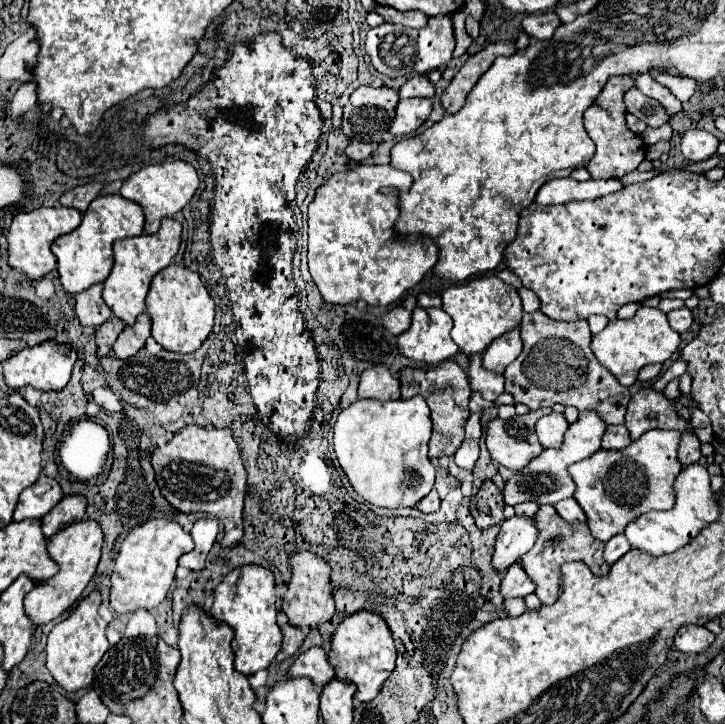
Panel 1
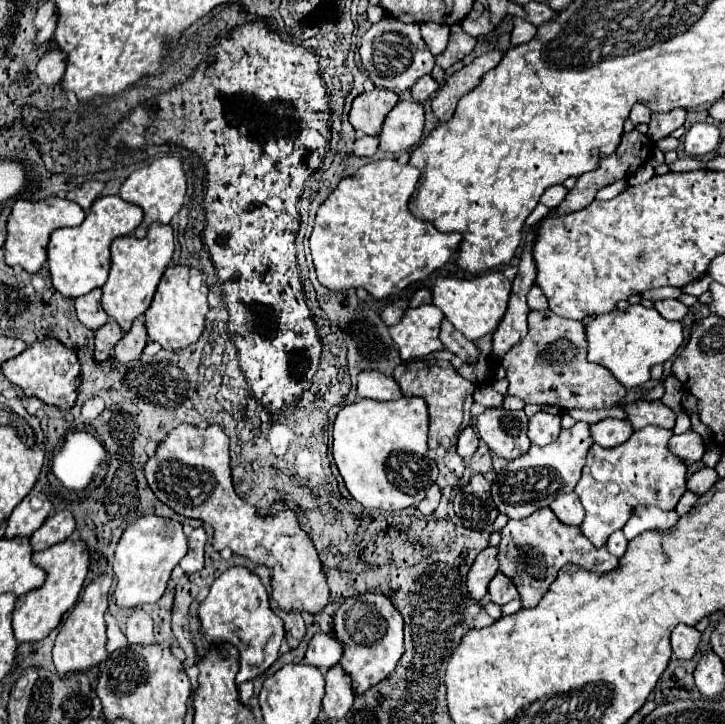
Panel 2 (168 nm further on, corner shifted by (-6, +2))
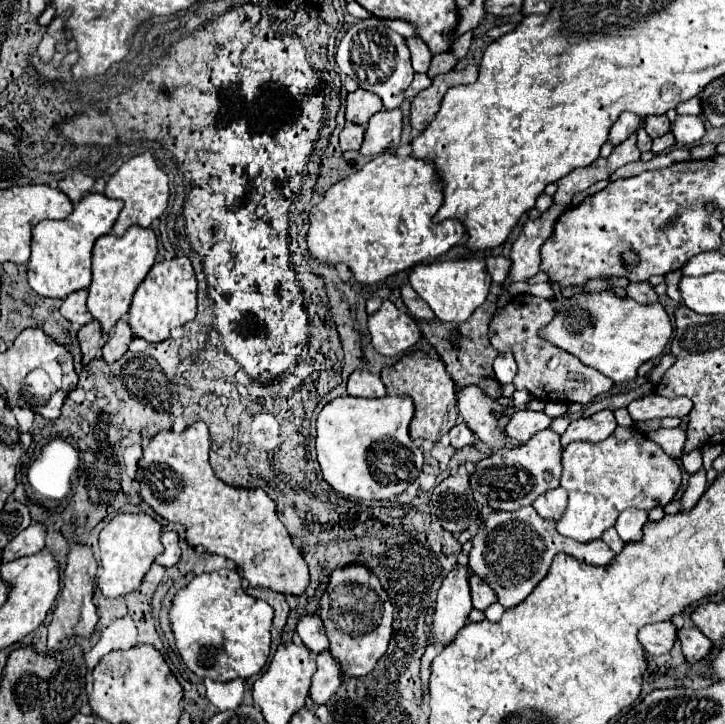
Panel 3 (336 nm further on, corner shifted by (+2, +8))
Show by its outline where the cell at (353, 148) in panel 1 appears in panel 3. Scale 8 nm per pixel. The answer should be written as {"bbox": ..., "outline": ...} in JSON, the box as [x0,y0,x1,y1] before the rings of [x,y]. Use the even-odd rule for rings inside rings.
{"bbox":[339,122,365,150],"outline":[[[347,122],[347,126],[339,134],[339,146],[341,146],[341,150],[359,150],[361,144],[363,144],[363,134],[365,134],[363,126]]]}

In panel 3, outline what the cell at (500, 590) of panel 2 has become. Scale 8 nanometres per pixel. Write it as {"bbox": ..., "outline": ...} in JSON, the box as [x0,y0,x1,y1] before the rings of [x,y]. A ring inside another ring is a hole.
{"bbox":[469,576,495,610],"outline":[[[479,576],[469,578],[471,584],[471,598],[473,598],[473,608],[485,610],[489,604],[495,602],[495,592],[491,592],[491,586],[485,580],[479,580]]]}

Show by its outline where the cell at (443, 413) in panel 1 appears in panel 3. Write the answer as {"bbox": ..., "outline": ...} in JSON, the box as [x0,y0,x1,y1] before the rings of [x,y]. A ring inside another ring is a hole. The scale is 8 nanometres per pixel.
{"bbox":[381,352,457,442],"outline":[[[425,352],[405,354],[397,364],[385,366],[381,372],[381,380],[387,388],[387,394],[407,394],[415,402],[415,416],[409,426],[409,434],[413,440],[423,438],[437,442],[457,420],[457,404],[455,404],[455,384],[449,378],[445,364],[441,360],[433,360]]]}

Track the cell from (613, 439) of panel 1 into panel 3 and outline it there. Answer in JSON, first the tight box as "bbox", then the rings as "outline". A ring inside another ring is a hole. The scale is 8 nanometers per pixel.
{"bbox":[561,410,617,448],"outline":[[[601,410],[589,418],[577,418],[569,424],[565,434],[561,436],[563,448],[573,440],[585,440],[585,442],[601,442],[617,428],[617,420],[611,410]]]}

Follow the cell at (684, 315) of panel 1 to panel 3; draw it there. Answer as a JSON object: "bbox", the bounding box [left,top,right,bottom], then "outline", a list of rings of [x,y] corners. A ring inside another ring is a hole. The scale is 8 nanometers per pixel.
{"bbox":[627,282,659,304],"outline":[[[631,282],[627,288],[627,296],[637,300],[639,304],[657,304],[659,302],[659,294],[655,292],[655,288],[649,282]]]}

